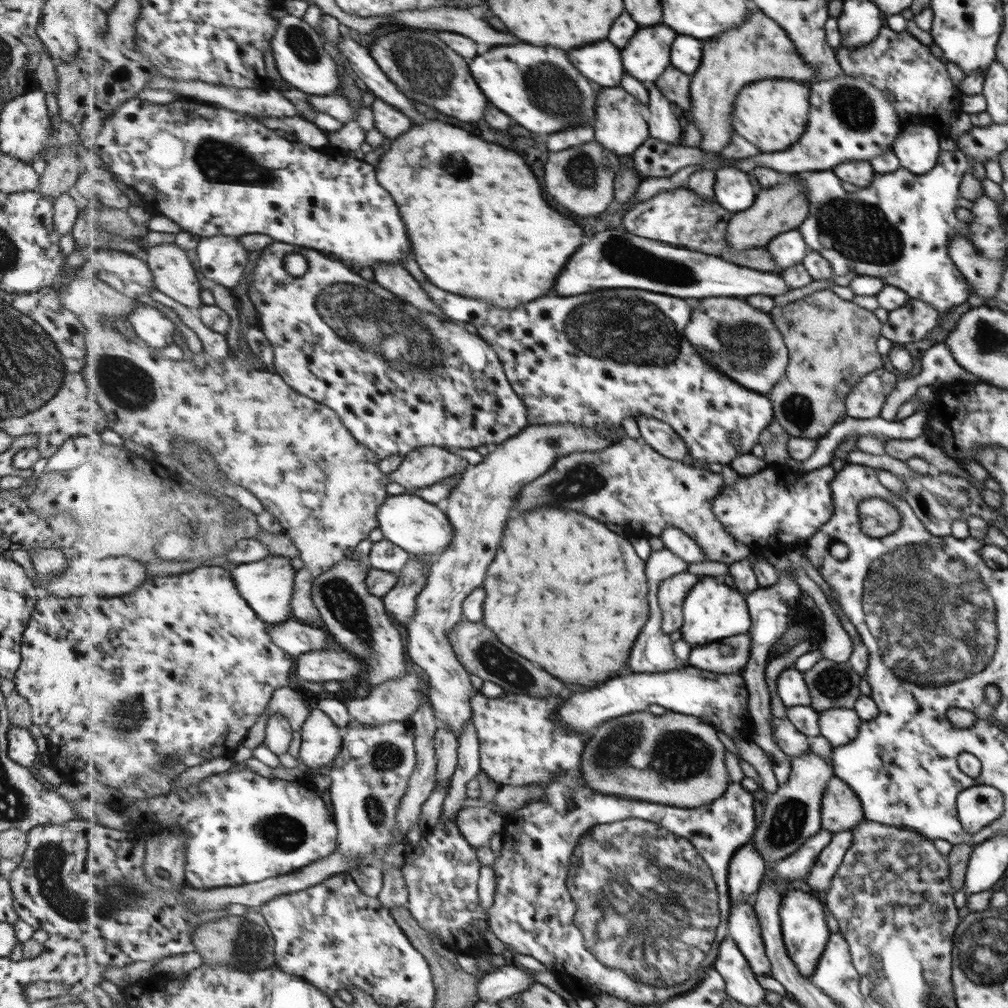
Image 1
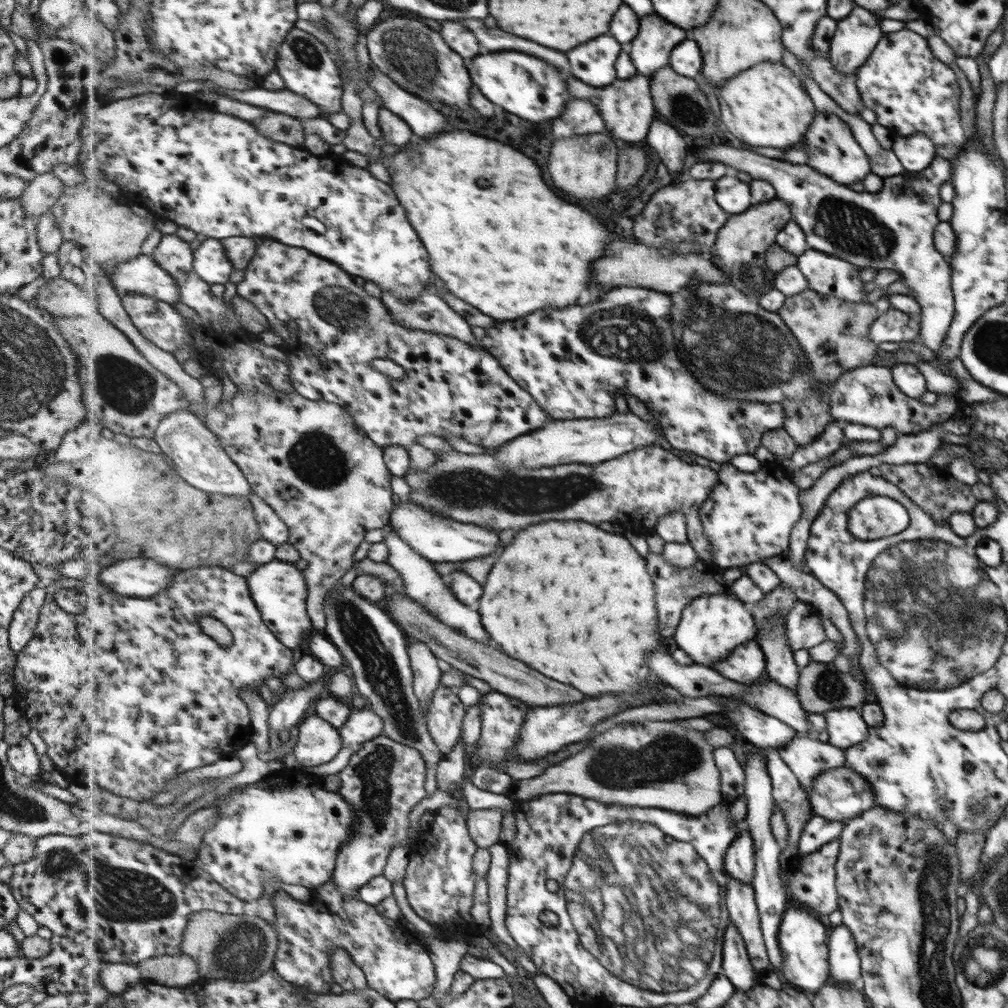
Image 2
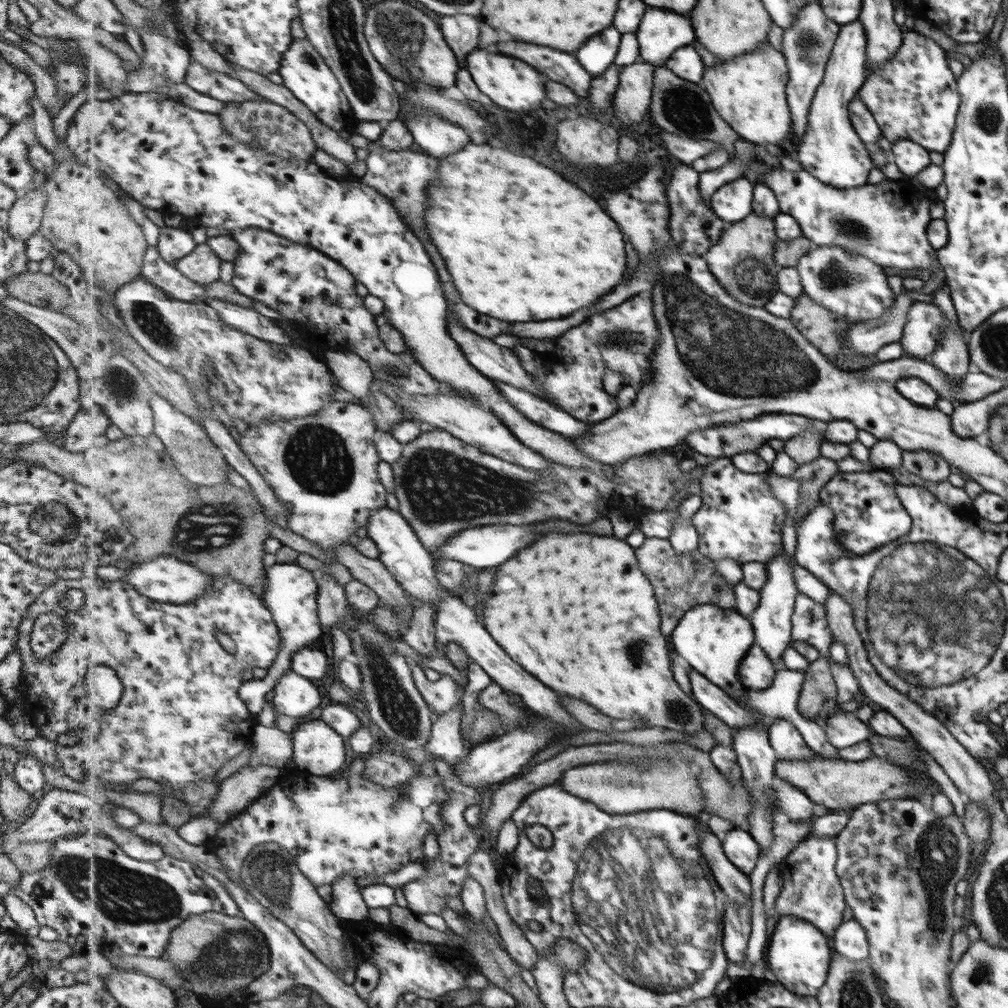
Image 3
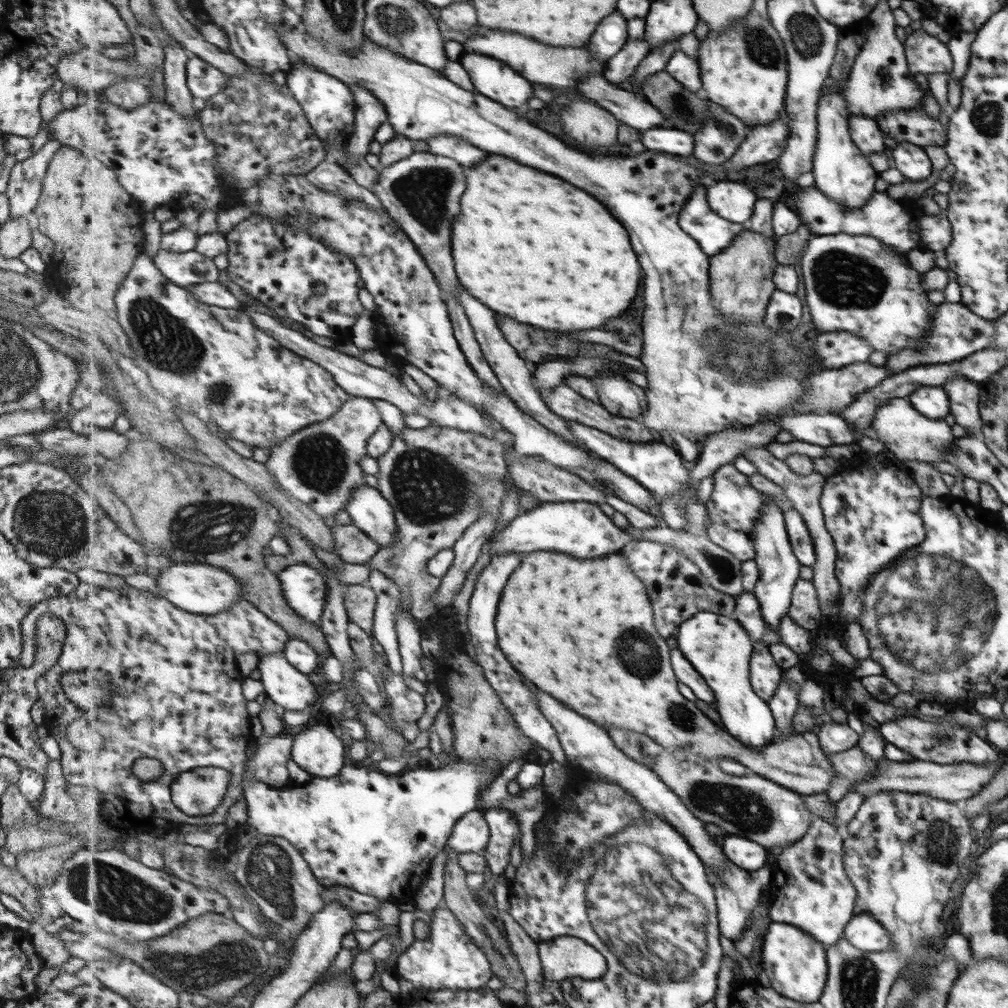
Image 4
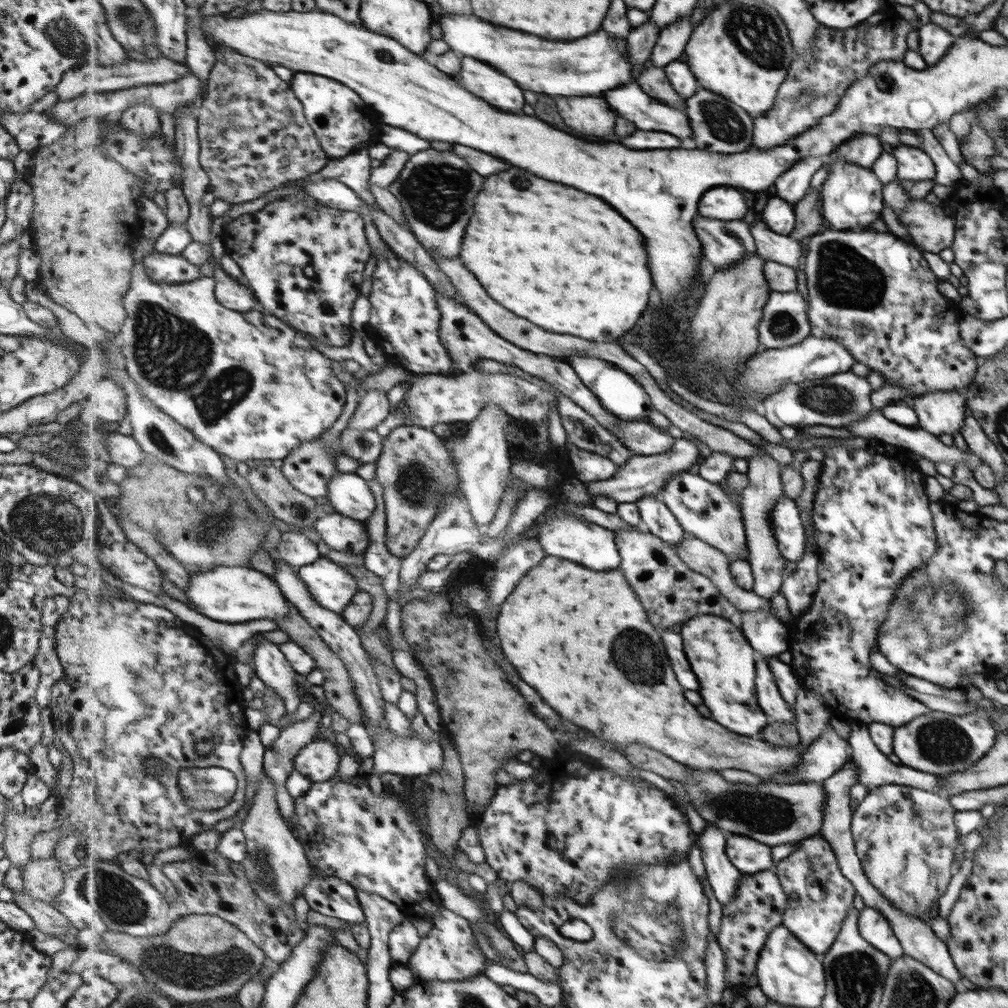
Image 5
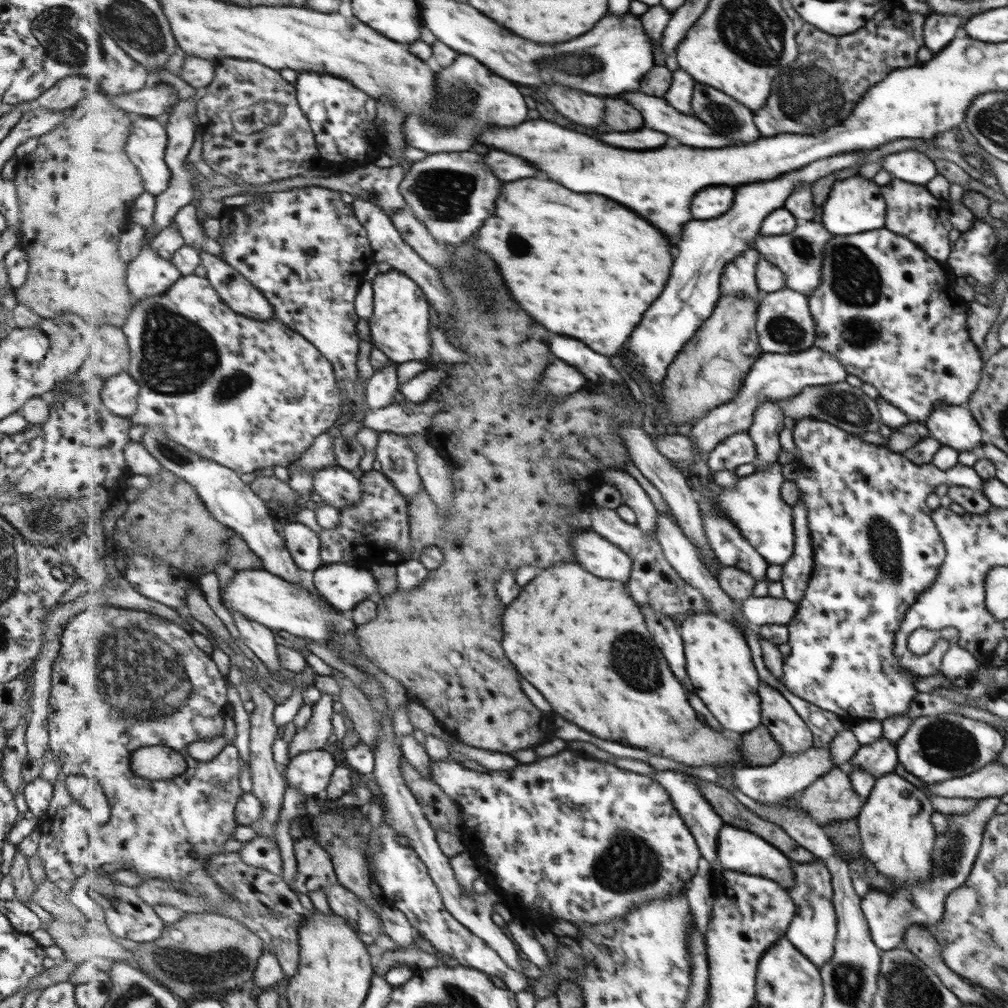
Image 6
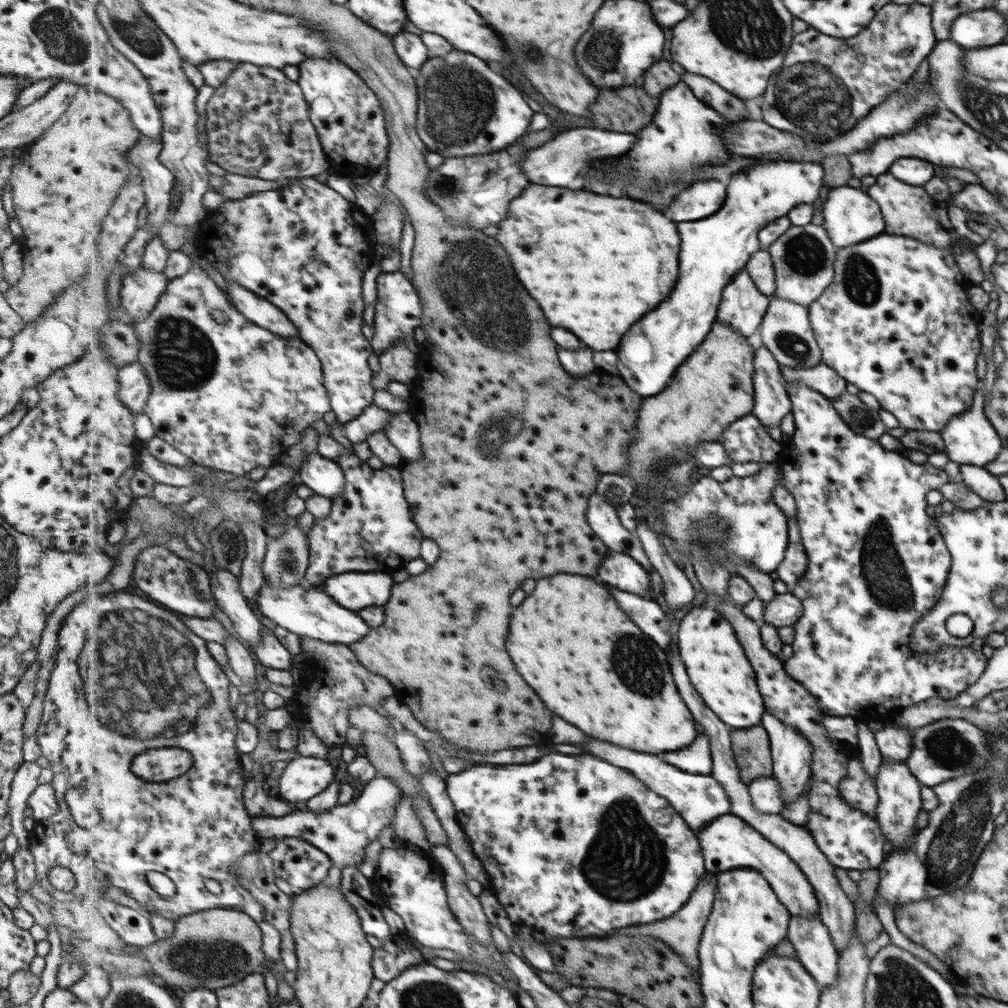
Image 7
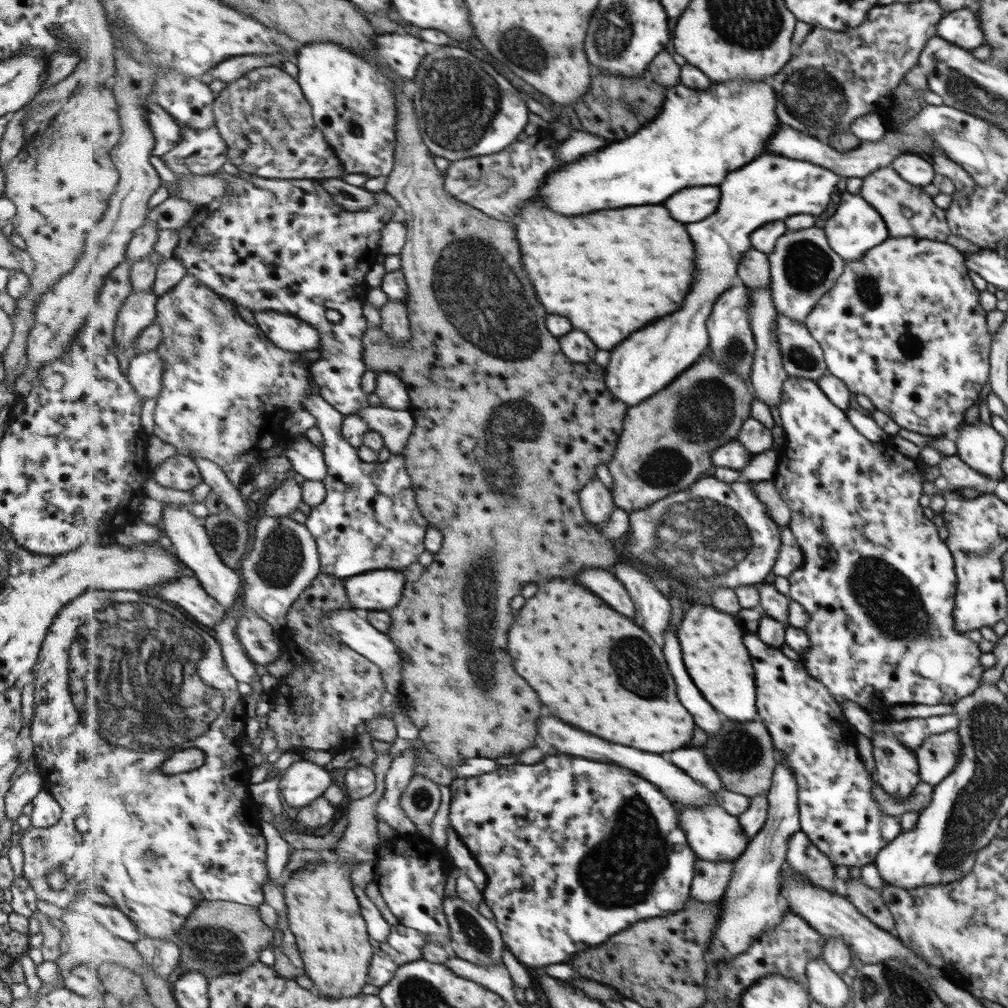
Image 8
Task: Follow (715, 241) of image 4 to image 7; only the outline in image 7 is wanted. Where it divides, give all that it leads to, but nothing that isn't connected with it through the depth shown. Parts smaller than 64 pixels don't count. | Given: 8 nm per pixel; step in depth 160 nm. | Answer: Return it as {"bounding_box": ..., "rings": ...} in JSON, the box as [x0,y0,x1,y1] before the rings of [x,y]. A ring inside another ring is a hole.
{"bounding_box":[717,268,769,338],"rings":[[[746,268],[723,291],[717,322],[732,326],[749,338],[761,323],[769,298],[761,294]]]}

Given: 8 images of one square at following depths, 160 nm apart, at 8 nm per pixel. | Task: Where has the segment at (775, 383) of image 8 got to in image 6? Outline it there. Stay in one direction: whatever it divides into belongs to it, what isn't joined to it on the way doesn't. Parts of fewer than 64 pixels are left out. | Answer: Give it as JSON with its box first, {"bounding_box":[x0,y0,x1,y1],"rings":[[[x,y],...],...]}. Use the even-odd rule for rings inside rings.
{"bounding_box":[748,402,784,471],"rings":[[[760,402],[754,410],[748,430],[755,447],[754,471],[769,468],[777,462],[777,454],[782,451],[778,434],[784,428],[784,419],[782,408],[777,402]]]}

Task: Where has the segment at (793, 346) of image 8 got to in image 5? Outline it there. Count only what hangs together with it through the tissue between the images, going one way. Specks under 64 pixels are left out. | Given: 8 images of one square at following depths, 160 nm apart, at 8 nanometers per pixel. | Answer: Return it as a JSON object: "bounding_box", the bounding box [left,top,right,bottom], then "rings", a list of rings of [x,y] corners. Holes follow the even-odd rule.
{"bounding_box":[757,290,810,349],"rings":[[[796,290],[771,291],[763,305],[757,327],[758,341],[766,349],[781,349],[799,344],[810,334],[807,306]]]}

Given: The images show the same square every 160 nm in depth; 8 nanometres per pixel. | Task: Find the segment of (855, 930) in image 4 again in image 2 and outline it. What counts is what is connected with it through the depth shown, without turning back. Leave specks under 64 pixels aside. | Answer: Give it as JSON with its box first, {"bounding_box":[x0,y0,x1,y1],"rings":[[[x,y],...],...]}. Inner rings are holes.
{"bounding_box":[827,925,863,991],"rings":[[[843,925],[832,927],[827,944],[830,947],[829,981],[833,980],[840,985],[849,985],[861,991],[863,981],[860,973],[860,960],[854,936],[850,934],[850,930]]]}

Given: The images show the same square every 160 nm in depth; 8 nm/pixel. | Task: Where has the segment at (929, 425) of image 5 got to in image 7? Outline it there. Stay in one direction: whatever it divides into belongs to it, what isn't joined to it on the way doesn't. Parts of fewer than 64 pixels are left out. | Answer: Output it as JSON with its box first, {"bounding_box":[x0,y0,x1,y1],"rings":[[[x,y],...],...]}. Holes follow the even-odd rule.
{"bounding_box":[940,380,1002,467],"rings":[[[983,380],[976,382],[979,386],[979,394],[975,394],[975,404],[971,405],[971,410],[966,410],[961,414],[955,414],[947,424],[940,430],[940,439],[945,445],[945,454],[949,461],[957,462],[959,465],[973,465],[983,467],[993,461],[997,453],[1002,449],[1001,439],[997,431],[991,426],[984,413],[984,387]]]}

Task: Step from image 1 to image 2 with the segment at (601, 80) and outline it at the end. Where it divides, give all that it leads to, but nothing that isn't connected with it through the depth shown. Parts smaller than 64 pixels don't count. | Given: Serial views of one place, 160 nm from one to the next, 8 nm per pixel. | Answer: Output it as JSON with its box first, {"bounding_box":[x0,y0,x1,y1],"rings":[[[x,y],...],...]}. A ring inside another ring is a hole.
{"bounding_box":[567,36,623,87],"rings":[[[599,36],[571,50],[567,56],[579,80],[594,87],[605,87],[618,79],[616,64],[623,49],[613,36]]]}

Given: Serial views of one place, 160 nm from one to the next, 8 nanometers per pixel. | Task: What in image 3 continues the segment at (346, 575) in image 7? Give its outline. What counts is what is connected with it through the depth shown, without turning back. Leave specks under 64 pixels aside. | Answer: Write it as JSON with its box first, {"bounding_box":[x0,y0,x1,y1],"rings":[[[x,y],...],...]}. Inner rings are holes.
{"bounding_box":[239,563,323,719],"rings":[[[275,563],[268,568],[266,580],[266,597],[263,602],[274,614],[275,622],[282,632],[282,652],[279,654],[275,664],[268,670],[268,675],[261,680],[245,681],[243,687],[239,689],[239,696],[246,707],[251,710],[257,719],[267,702],[267,694],[273,692],[275,686],[281,682],[281,677],[287,676],[287,672],[292,671],[293,654],[297,654],[300,648],[307,647],[317,640],[323,630],[321,630],[320,614],[318,613],[318,582],[314,577],[314,571],[307,571],[305,568],[293,564]]]}

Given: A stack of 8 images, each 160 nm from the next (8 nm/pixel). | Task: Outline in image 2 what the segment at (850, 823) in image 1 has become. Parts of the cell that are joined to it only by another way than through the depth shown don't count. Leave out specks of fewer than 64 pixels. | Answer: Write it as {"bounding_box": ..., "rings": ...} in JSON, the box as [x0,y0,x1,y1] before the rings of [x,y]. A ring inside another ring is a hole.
{"bounding_box":[809,765,874,822],"rings":[[[841,765],[821,771],[812,778],[809,790],[809,804],[813,814],[831,822],[845,822],[860,815],[864,810],[874,807],[870,784],[856,770]]]}

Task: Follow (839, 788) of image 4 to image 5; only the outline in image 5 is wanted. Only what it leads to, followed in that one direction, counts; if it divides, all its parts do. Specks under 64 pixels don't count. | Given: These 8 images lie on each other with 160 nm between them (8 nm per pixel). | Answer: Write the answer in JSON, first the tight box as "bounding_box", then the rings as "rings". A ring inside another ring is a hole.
{"bounding_box":[846,721,942,795],"rings":[[[851,721],[849,737],[846,741],[849,743],[849,760],[854,762],[856,771],[858,772],[857,783],[861,783],[867,790],[875,789],[878,786],[889,783],[897,783],[939,795],[939,786],[942,786],[940,775],[923,773],[905,765],[891,763],[887,759],[887,755],[881,754],[877,750],[877,747],[873,744],[871,738],[869,738],[869,732],[867,732],[867,727],[864,723]]]}

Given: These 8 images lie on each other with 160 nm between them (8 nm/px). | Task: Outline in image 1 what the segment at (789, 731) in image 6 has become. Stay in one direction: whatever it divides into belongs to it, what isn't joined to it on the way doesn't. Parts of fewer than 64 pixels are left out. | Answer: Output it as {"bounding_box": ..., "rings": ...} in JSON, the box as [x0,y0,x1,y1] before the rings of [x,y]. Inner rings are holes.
{"bounding_box":[687,632,751,675],"rings":[[[747,632],[696,646],[687,663],[713,673],[741,675],[749,666],[751,652],[751,635]]]}

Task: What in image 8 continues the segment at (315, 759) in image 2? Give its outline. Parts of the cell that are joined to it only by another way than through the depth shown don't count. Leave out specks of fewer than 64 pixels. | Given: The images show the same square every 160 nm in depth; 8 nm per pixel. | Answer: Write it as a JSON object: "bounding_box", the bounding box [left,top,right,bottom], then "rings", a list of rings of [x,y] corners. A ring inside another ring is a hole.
{"bounding_box":[280,759,333,814],"rings":[[[302,759],[284,771],[280,782],[280,790],[282,797],[285,799],[284,802],[290,806],[290,812],[295,814],[303,807],[310,806],[311,803],[315,803],[317,799],[323,797],[331,785],[333,785],[333,778],[331,778],[329,771],[319,764]]]}

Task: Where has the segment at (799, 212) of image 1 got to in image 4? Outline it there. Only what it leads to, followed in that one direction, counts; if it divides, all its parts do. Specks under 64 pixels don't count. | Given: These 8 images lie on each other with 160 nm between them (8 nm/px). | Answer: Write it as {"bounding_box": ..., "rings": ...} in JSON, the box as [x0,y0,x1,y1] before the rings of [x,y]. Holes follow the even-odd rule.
{"bounding_box":[710,229,776,323],"rings":[[[751,229],[739,234],[731,247],[711,257],[710,283],[712,303],[725,319],[737,323],[761,323],[771,293],[776,289],[772,283],[776,265],[774,242]]]}

